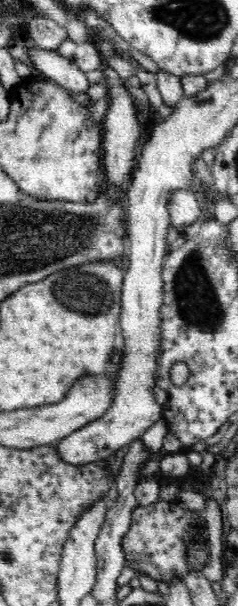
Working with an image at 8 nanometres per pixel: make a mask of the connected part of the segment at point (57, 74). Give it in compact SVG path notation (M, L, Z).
M37 45L36 49L28 49L34 66L47 78L67 88L69 91L81 92L86 97L89 90L89 80L86 72L79 70L79 67L68 58L61 56L55 50L45 50Z

